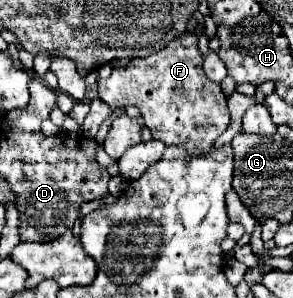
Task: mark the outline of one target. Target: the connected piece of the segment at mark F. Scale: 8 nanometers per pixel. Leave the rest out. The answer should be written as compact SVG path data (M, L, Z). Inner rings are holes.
M191 32L147 58L135 58L125 68L113 68L107 80L97 82L97 94L113 110L137 106L153 138L165 146L185 146L191 154L209 152L229 124L227 98L219 84L203 74L203 56Z

